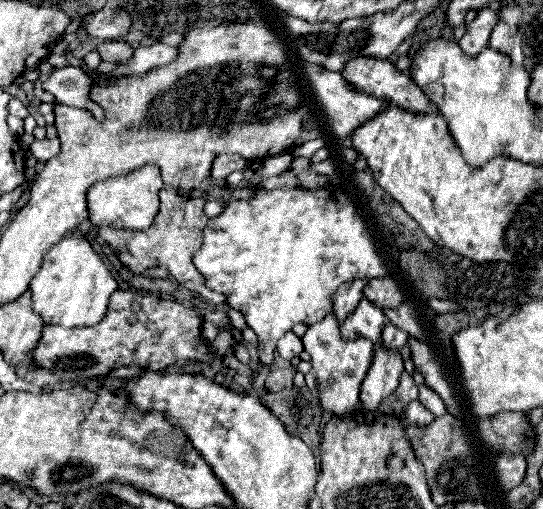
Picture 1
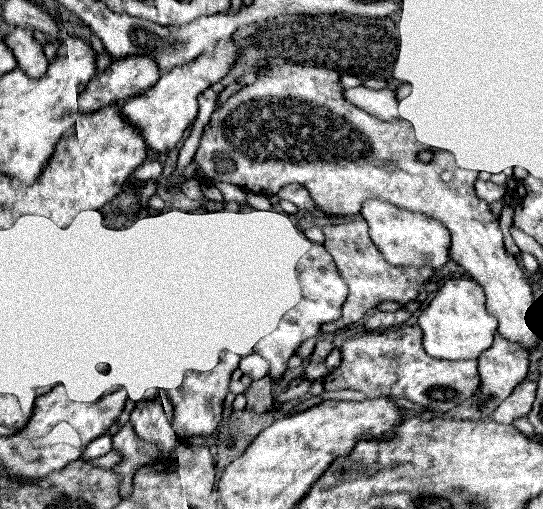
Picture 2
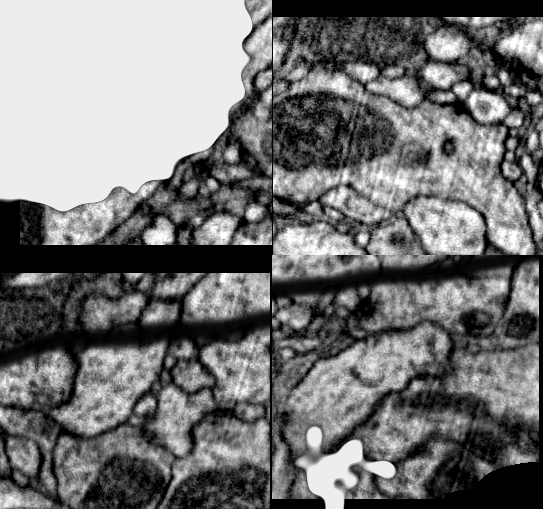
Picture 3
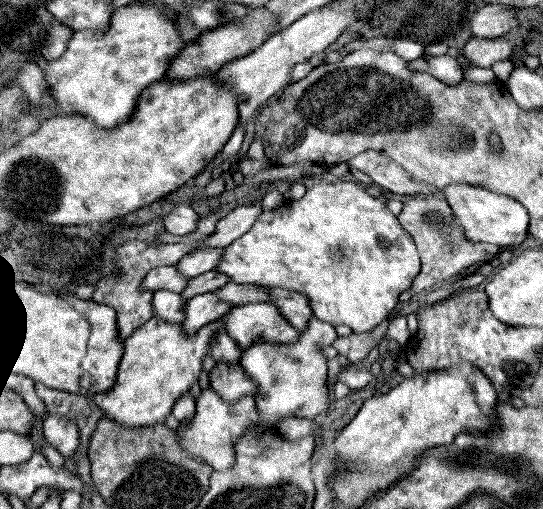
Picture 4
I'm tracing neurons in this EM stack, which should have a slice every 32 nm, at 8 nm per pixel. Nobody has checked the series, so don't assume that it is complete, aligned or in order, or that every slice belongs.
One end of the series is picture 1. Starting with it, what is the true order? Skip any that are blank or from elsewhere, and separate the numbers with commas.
1, 2, 3, 4

